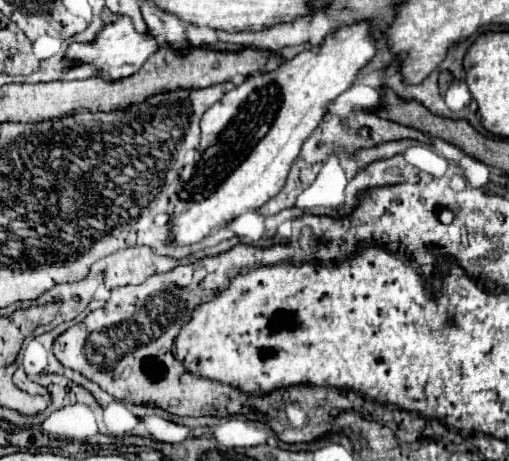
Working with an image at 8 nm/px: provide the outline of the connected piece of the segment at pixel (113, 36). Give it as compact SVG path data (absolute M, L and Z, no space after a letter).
M119 17L111 25L105 25L91 43L71 43L65 51L65 59L71 61L73 65L93 67L97 75L105 81L119 81L137 73L141 65L147 61L147 57L157 49L161 49L161 45L153 35L141 37L141 33L133 29L133 23L127 17Z

